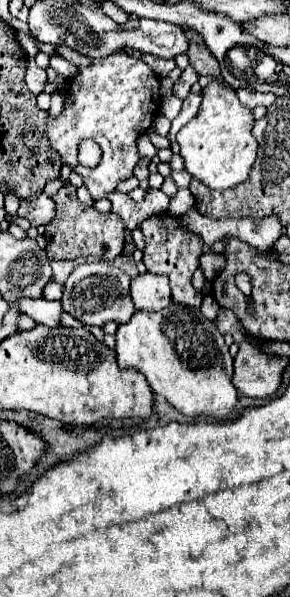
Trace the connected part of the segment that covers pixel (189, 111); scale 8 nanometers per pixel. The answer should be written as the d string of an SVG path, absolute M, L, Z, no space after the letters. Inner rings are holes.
M190 93L190 95L188 95L188 99L182 103L182 109L180 109L178 117L172 121L172 127L170 127L170 133L168 133L168 139L170 139L170 141L174 141L178 129L180 129L182 125L186 125L186 123L196 115L196 111L198 111L198 107L200 107L200 101L202 101L200 95L196 95L196 93Z

